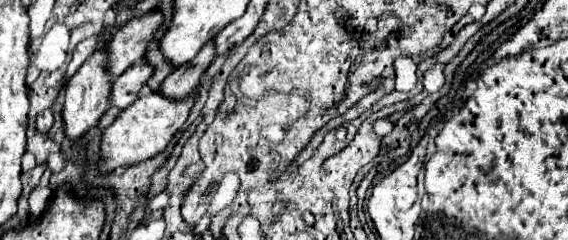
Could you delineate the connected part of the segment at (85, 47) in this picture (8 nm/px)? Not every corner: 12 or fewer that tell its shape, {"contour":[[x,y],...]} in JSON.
{"contour":[[97,35],[81,41],[67,67],[65,81],[95,51]]}

